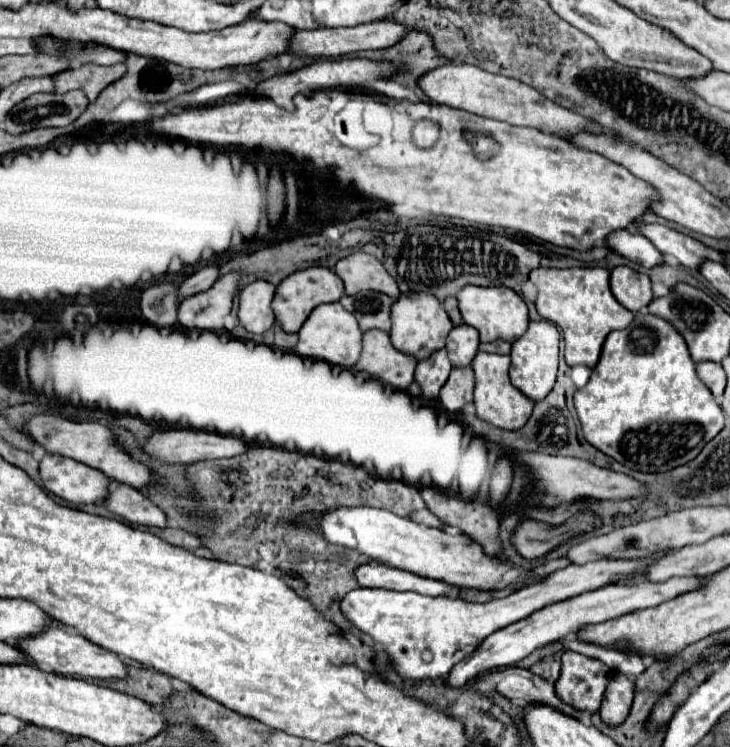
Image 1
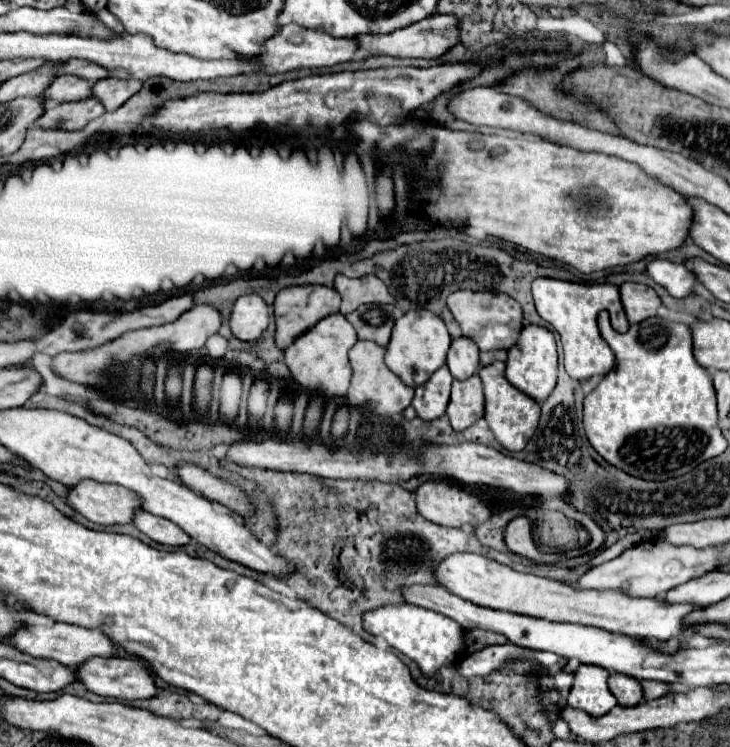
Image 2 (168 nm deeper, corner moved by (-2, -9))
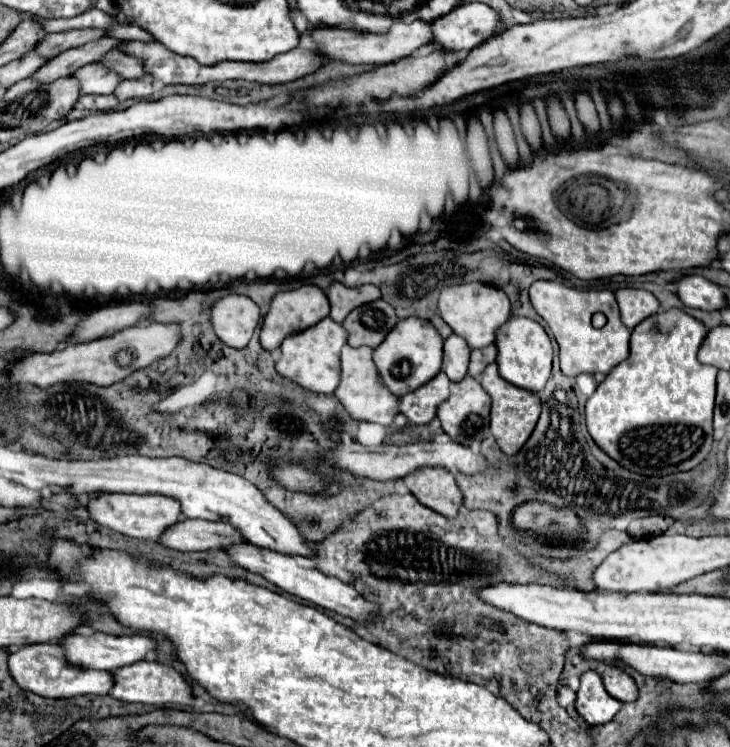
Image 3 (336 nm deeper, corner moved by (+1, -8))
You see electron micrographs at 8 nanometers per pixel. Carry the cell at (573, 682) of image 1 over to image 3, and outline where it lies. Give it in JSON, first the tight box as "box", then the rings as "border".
{"box":[576,670,622,726],"border":[[[588,670],[580,676],[576,710],[590,726],[610,722],[620,708],[622,704],[606,692],[602,678],[596,670]]]}

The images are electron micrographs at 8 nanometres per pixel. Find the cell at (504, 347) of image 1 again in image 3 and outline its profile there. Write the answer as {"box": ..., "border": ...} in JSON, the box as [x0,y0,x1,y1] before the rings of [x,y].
{"box":[468,346,498,378],"border":[[[486,346],[486,348],[480,348],[480,350],[472,350],[472,356],[470,356],[470,368],[468,368],[468,374],[478,378],[482,374],[482,370],[494,362],[498,356],[498,350],[496,346]]]}

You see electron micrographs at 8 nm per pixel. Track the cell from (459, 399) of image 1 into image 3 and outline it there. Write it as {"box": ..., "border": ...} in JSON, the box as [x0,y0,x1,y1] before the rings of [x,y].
{"box":[438,376,490,448],"border":[[[466,376],[460,382],[450,382],[450,398],[438,408],[438,418],[442,422],[442,430],[452,440],[476,448],[480,440],[488,434],[488,422],[490,422],[488,416],[490,416],[490,396],[484,392],[484,388],[476,378]]]}

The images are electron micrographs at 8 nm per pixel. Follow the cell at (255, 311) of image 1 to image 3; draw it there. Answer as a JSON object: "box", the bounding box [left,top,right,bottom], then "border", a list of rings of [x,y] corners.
{"box":[212,294,260,348],"border":[[[242,294],[224,296],[212,310],[212,324],[218,338],[232,348],[244,348],[250,342],[258,320],[260,308],[252,298]]]}

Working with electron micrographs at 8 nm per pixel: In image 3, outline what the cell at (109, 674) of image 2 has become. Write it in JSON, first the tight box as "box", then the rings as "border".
{"box":[110,662,192,706],"border":[[[134,662],[128,666],[120,666],[118,670],[112,672],[112,688],[110,696],[122,702],[142,702],[142,704],[152,704],[152,706],[164,706],[164,704],[190,704],[192,692],[190,684],[186,678],[176,672],[170,666],[162,666],[158,662]]]}

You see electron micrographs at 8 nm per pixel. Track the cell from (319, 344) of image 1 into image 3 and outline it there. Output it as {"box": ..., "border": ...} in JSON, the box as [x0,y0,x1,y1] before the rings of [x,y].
{"box":[276,318,348,394],"border":[[[324,318],[316,326],[298,332],[282,342],[280,346],[282,354],[280,360],[276,362],[276,370],[284,378],[300,384],[306,390],[332,394],[340,384],[340,348],[346,344],[346,340],[348,340],[348,332],[332,318]]]}

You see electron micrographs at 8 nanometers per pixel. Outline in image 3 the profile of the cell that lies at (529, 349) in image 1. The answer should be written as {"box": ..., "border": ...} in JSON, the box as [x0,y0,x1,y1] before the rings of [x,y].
{"box":[496,316,552,392],"border":[[[512,316],[504,326],[498,328],[496,348],[498,348],[496,362],[500,368],[500,376],[506,382],[512,382],[514,386],[530,390],[530,392],[544,390],[546,380],[550,378],[550,370],[552,370],[552,342],[546,330],[538,322]]]}

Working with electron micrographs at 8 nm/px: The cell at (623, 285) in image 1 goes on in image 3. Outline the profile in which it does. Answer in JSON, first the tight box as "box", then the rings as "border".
{"box":[616,288,660,330],"border":[[[620,288],[616,290],[616,300],[620,306],[622,322],[632,330],[638,322],[658,312],[660,302],[652,292],[646,290],[632,290],[632,288]]]}

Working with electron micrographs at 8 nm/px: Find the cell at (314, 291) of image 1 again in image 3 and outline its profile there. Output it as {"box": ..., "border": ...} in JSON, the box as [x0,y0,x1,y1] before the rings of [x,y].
{"box":[260,284,330,350],"border":[[[304,284],[292,292],[278,292],[272,298],[268,314],[264,316],[264,324],[262,324],[262,332],[260,332],[260,344],[264,350],[276,350],[276,348],[280,348],[280,344],[286,336],[302,332],[302,330],[318,324],[328,314],[330,314],[328,296],[314,284]]]}

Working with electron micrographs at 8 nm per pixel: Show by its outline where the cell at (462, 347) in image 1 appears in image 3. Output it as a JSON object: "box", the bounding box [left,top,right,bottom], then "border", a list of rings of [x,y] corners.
{"box":[442,334,470,382],"border":[[[452,334],[448,340],[444,340],[442,370],[448,374],[450,380],[458,382],[468,374],[468,360],[470,360],[470,348],[460,336]]]}

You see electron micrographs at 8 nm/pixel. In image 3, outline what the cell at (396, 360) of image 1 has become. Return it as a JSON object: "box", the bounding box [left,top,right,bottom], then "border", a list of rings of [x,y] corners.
{"box":[334,346,400,426],"border":[[[344,346],[342,348],[342,380],[338,390],[334,392],[340,402],[344,404],[344,408],[350,412],[352,418],[356,420],[366,420],[366,422],[378,422],[382,426],[392,426],[396,414],[400,414],[400,400],[394,392],[390,392],[386,388],[386,384],[380,382],[380,372],[372,360],[372,352],[368,346]]]}

